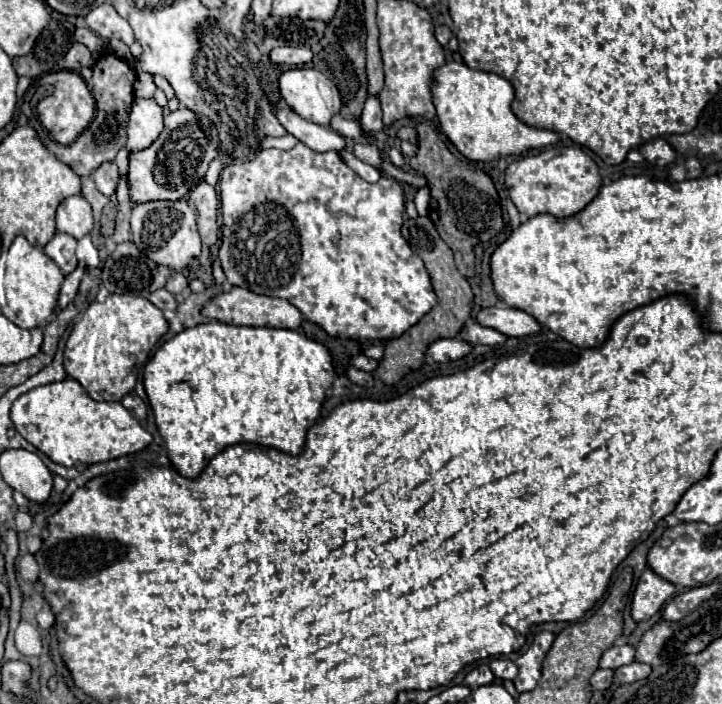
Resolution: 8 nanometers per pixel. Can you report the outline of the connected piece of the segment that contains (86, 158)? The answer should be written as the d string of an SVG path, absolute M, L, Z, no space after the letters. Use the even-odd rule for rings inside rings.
M105 52L97 64L93 66L93 76L91 80L87 80L87 86L97 102L97 114L93 118L93 122L89 124L89 128L71 144L71 146L61 146L59 142L49 140L49 132L45 130L45 126L41 126L41 122L35 118L35 114L31 112L31 108L27 104L23 104L23 112L29 118L29 124L37 130L39 138L43 140L43 144L67 166L73 168L73 172L77 172L79 176L83 174L91 174L97 166L101 166L107 160L113 160L117 150L121 146L125 146L127 142L127 134L125 134L125 126L127 126L127 116L129 116L129 108L133 102L133 82L135 82L135 72L129 68L127 62L123 62L121 58L117 58L115 54Z

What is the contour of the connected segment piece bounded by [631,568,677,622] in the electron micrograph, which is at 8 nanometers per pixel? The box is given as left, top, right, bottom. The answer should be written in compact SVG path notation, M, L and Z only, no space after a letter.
M649 568L641 574L635 592L633 592L633 604L631 604L631 616L635 622L643 622L649 620L651 616L655 616L661 606L673 598L673 594L677 592L677 588L663 580L661 576L653 574Z

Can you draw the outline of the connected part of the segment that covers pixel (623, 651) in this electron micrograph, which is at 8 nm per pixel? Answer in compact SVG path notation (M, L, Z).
M629 644L623 646L611 646L609 650L605 650L605 654L601 656L599 668L609 668L609 670L617 670L629 662L635 660L635 648Z

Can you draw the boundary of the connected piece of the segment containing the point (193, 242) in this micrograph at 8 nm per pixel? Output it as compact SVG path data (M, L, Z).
M155 200L135 204L131 212L131 230L135 246L157 264L169 266L181 272L191 258L201 254L201 238L195 224L195 214L187 200Z

